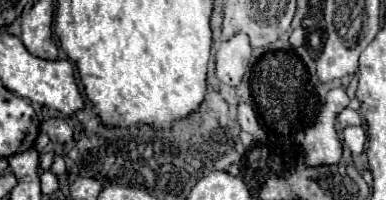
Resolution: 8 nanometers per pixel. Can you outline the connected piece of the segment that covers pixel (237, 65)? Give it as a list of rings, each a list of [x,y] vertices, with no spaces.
[[[238,34],[230,38],[228,42],[222,42],[222,46],[216,52],[216,76],[222,84],[238,86],[244,70],[250,62],[252,48],[248,44],[246,34]]]

